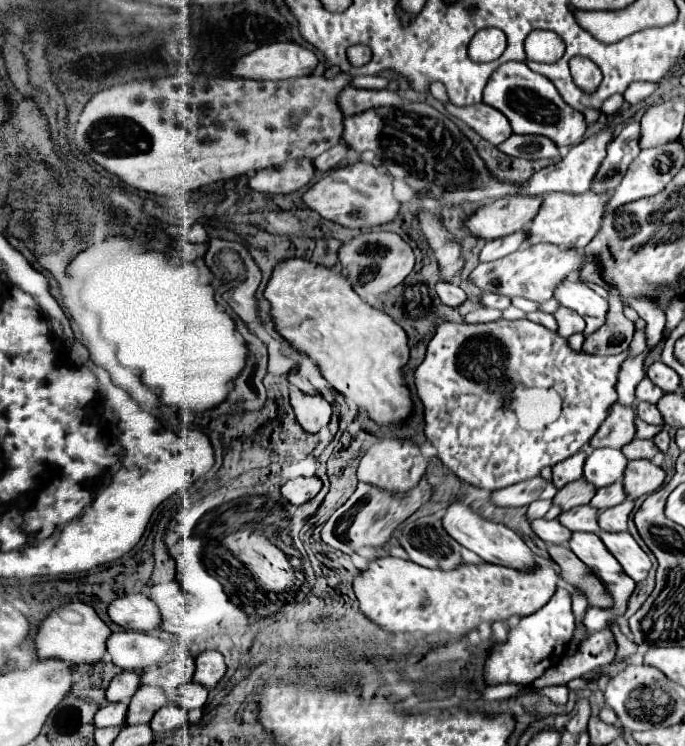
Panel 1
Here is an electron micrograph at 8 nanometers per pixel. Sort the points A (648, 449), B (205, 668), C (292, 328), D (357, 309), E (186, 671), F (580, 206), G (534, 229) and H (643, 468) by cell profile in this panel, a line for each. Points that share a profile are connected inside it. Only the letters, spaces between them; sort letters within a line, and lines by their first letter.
A
B
C D
E
F G
H

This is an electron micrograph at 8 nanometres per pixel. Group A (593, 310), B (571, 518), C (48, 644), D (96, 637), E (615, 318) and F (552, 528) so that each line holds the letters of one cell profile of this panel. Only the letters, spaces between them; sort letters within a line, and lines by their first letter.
A
B
C D
E
F

